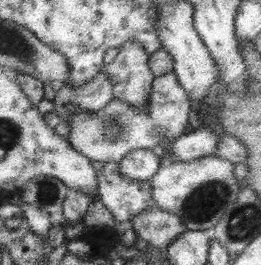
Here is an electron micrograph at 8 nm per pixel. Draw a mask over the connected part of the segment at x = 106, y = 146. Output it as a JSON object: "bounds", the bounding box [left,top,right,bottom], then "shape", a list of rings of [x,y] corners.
{"bounds":[68,72,192,163],"shape":[[[174,72],[156,77],[152,88],[152,92],[148,94],[148,106],[143,109],[129,105],[129,102],[124,102],[116,96],[104,110],[95,113],[76,109],[71,114],[71,133],[68,138],[70,144],[90,160],[105,163],[120,162],[127,154],[142,148],[162,155],[163,136],[175,140],[186,134],[192,104],[189,94],[182,88]]]}

